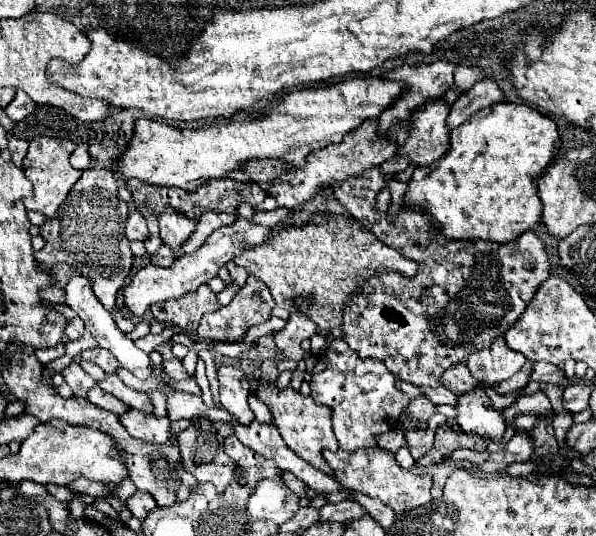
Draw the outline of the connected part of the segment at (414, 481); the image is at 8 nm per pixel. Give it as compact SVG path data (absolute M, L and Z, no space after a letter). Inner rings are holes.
M338 449L336 453L324 451L324 457L326 457L328 465L332 467L336 481L342 487L358 491L358 493L364 493L368 497L376 497L384 505L394 509L396 513L410 511L414 507L420 507L420 505L430 501L432 477L430 475L416 475L412 471L402 469L396 463L394 453L390 453L390 451L374 449L374 451L360 451L360 453L344 453L342 449Z

